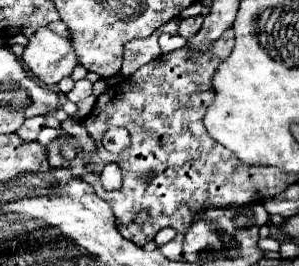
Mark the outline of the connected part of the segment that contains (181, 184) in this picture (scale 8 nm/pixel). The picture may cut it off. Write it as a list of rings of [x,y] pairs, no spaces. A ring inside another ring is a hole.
[[[230,28],[205,53],[193,52],[189,48],[183,47],[183,49],[167,55],[161,55],[155,61],[139,67],[131,77],[125,77],[119,85],[109,87],[103,95],[99,95],[93,111],[83,119],[83,127],[87,129],[87,133],[91,135],[91,139],[97,145],[97,153],[93,155],[95,169],[101,171],[107,163],[117,163],[119,169],[123,171],[123,185],[119,191],[103,189],[103,185],[99,181],[99,173],[87,173],[87,181],[111,205],[113,215],[117,219],[119,233],[125,239],[133,241],[135,245],[143,247],[163,227],[173,227],[179,233],[187,233],[187,229],[193,221],[193,215],[201,209],[241,205],[241,203],[255,201],[253,187],[247,183],[247,191],[245,191],[243,181],[235,181],[235,173],[237,173],[241,161],[229,149],[211,141],[211,137],[207,137],[207,131],[203,129],[203,113],[205,113],[207,105],[211,103],[211,97],[215,97],[213,89],[211,89],[211,73],[215,73],[221,61],[231,53],[233,45],[234,31]],[[111,125],[121,125],[131,135],[131,145],[117,155],[109,153],[101,145],[101,137],[103,137],[105,129]]]

